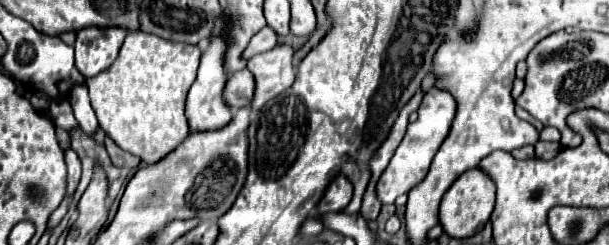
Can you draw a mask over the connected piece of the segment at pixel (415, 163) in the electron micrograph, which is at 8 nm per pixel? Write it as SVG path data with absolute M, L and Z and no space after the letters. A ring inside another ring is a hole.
M433 86L425 94L425 98L423 98L423 102L419 106L419 118L417 118L417 122L413 122L413 124L407 126L405 138L401 140L401 144L395 150L389 166L385 168L383 176L379 178L377 196L379 196L379 200L383 204L393 204L397 200L397 196L407 194L413 186L417 186L421 182L421 178L425 178L433 156L437 154L439 146L443 144L443 140L447 138L447 134L451 130L451 122L455 118L455 110L457 110L457 102L455 102L455 96L449 90Z

